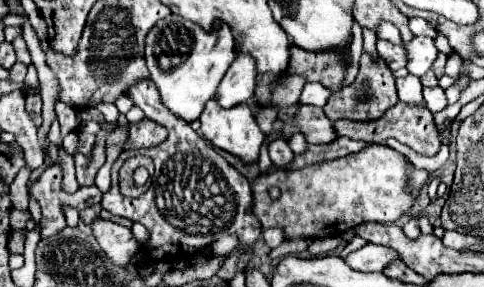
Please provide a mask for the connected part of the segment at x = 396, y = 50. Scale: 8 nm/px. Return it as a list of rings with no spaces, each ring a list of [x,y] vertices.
[[[380,40],[376,42],[376,48],[378,48],[378,54],[380,58],[384,58],[384,62],[388,64],[388,68],[394,72],[394,70],[400,70],[400,68],[406,68],[406,52],[404,48],[400,46],[394,46],[392,42],[388,40]]]

